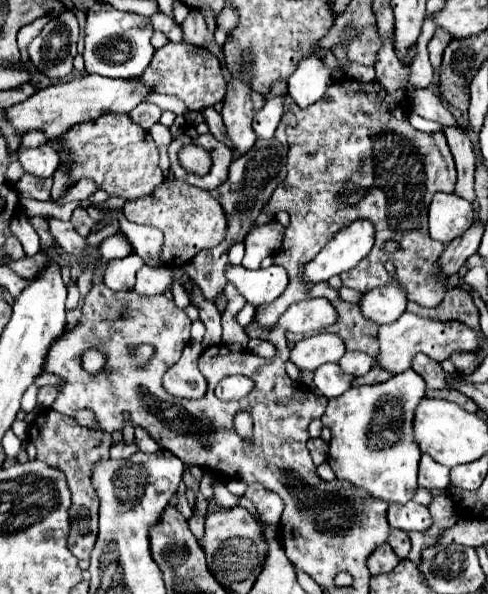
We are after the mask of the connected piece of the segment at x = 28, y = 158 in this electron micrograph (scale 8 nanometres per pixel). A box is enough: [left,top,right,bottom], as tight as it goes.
[19,143,59,177]

